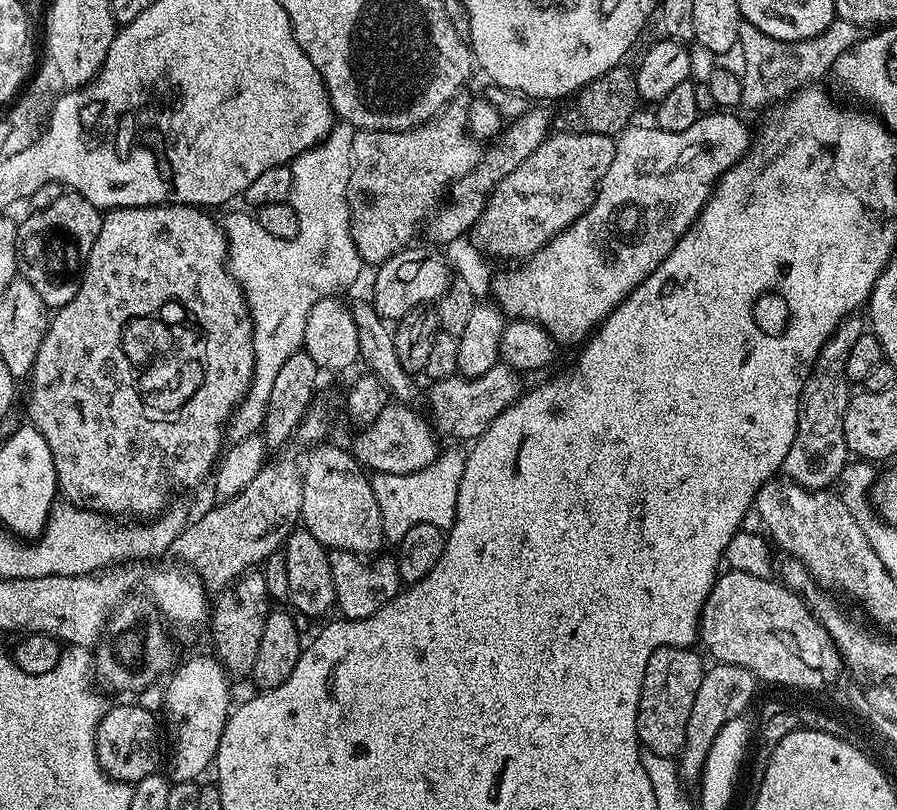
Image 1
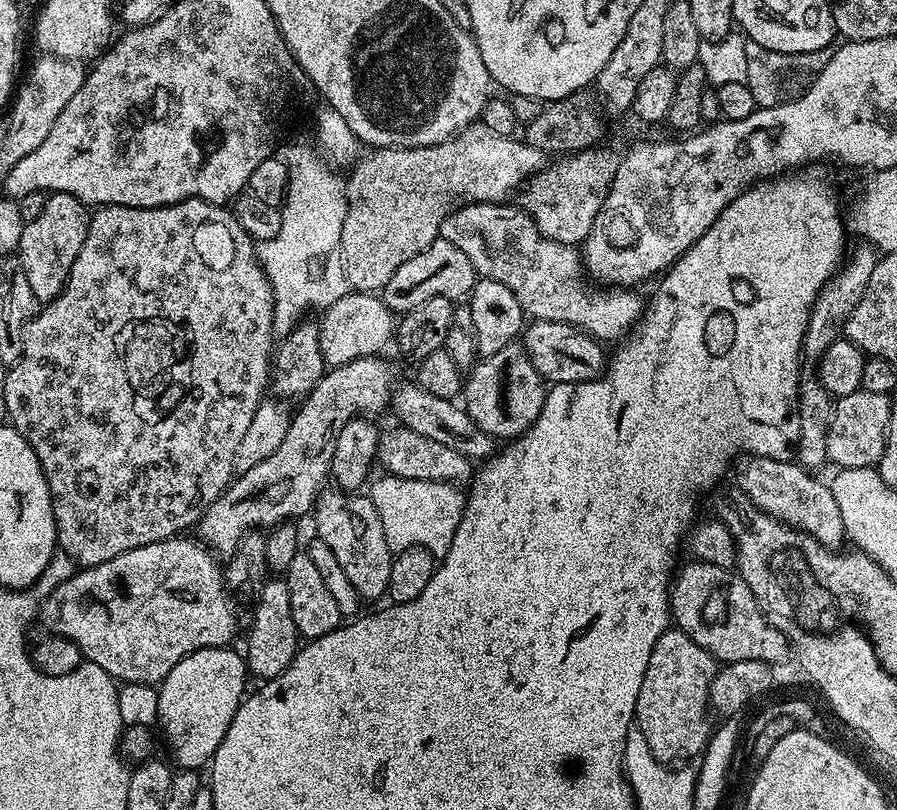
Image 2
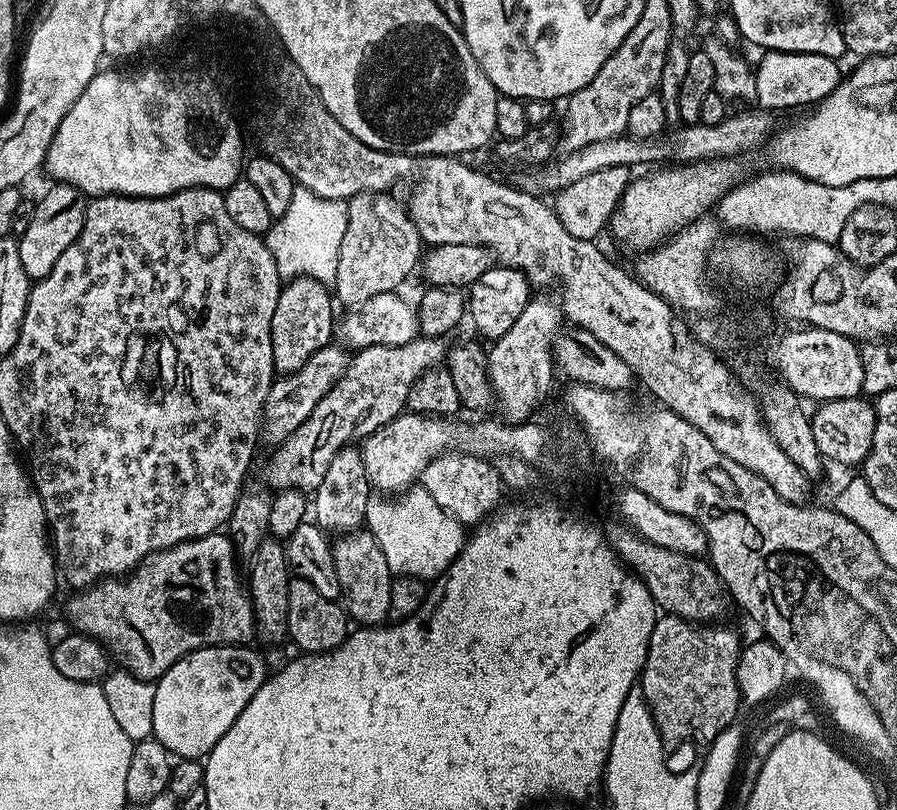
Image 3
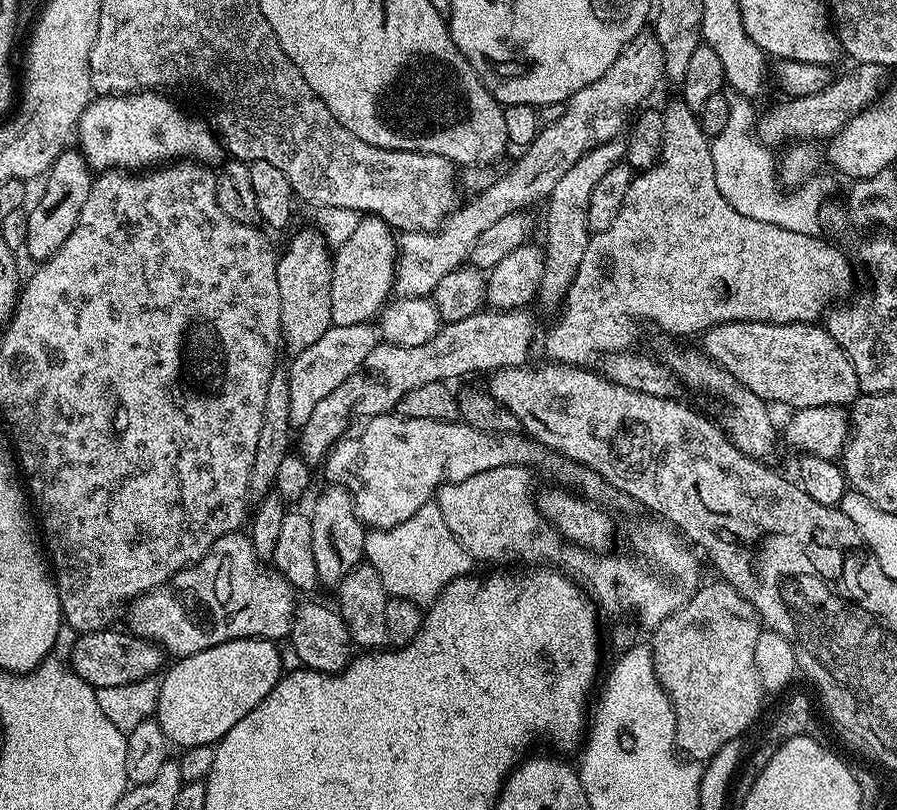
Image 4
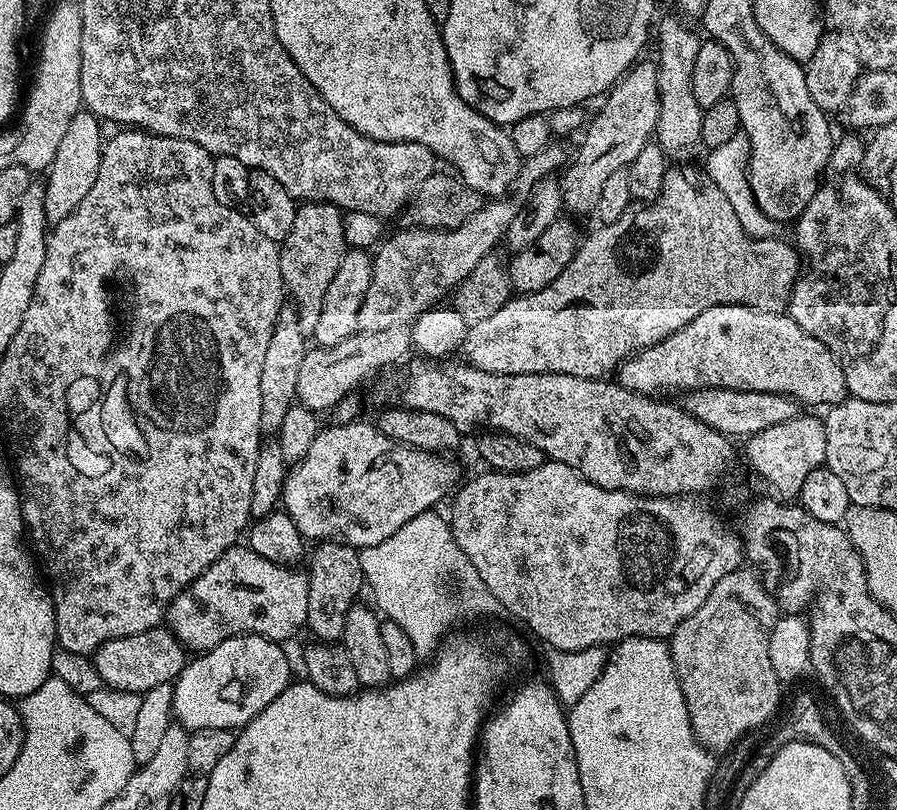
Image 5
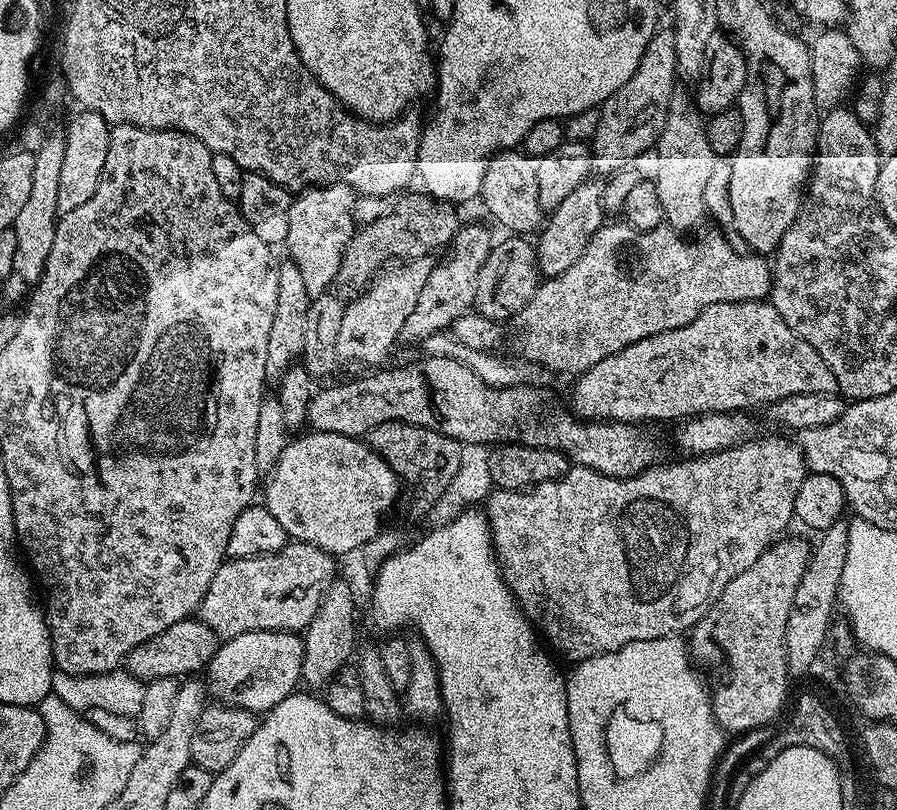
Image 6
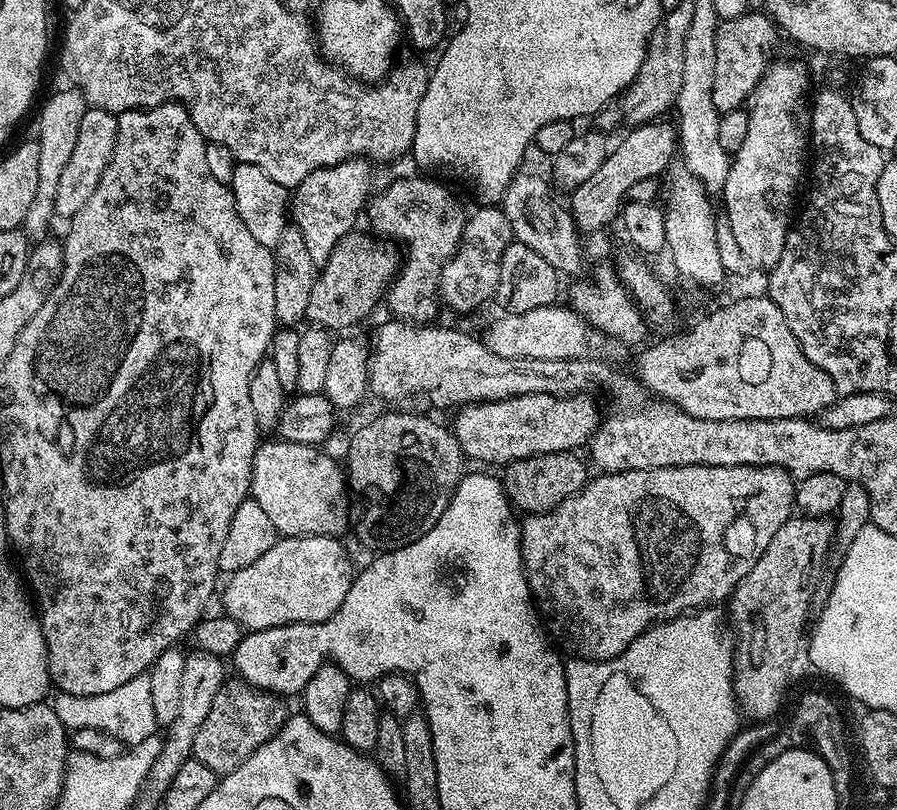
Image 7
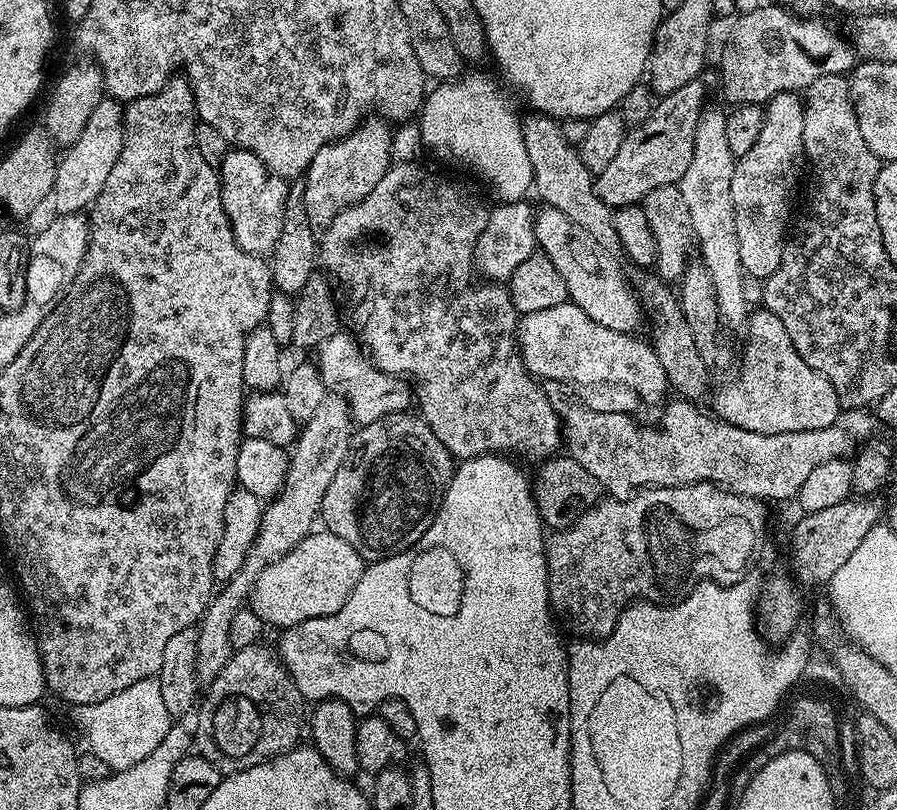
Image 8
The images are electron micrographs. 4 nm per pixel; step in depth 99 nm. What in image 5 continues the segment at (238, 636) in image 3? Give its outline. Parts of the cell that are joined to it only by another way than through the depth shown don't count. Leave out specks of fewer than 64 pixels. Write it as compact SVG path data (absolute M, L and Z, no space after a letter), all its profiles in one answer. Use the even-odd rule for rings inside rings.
M247 546L225 550L188 588L172 599L166 624L185 649L199 654L232 636L264 636L285 642L308 623L308 574L287 564L275 564Z

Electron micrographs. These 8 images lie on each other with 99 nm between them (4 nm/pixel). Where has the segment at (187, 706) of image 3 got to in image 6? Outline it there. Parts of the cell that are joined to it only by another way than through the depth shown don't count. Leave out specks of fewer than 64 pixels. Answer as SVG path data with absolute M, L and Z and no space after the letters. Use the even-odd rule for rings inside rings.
M247 632L246 634L238 634L237 636L229 636L221 643L220 648L214 654L214 658L210 661L206 669L206 688L216 700L221 700L221 705L227 706L232 710L243 710L253 714L267 714L278 702L282 702L282 698L286 698L290 693L297 691L298 685L302 680L302 661L304 658L304 646L301 637L295 632Z

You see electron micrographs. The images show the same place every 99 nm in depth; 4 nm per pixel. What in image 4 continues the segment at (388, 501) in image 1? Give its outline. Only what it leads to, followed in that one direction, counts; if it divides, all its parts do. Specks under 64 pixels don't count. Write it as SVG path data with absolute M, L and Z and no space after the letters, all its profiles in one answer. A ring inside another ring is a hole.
M429 502L418 510L418 514L406 518L393 528L377 528L369 531L364 538L364 560L378 570L378 578L382 578L382 586L389 597L398 600L409 600L421 606L431 605L440 592L459 576L467 576L473 571L474 561L466 549L450 534L450 526L446 526L446 518L442 518L442 510L434 502Z

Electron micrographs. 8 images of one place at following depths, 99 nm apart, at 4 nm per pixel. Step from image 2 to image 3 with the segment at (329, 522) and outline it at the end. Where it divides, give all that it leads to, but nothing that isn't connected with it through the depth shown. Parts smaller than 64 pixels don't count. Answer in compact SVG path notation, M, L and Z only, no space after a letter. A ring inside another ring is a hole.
M367 530L349 532L332 544L334 566L338 570L342 607L348 613L349 621L356 626L380 626L388 620L390 590L394 573L389 553Z

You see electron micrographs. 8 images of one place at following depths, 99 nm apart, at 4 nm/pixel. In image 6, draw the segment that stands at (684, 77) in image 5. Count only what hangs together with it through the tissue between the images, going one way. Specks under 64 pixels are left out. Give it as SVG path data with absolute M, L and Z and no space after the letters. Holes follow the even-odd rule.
M680 90L673 91L666 122L654 145L655 152L657 160L654 179L658 198L664 207L664 220L676 230L694 227L706 216L703 191L709 181L714 155L707 141L705 121L689 93L687 96Z

